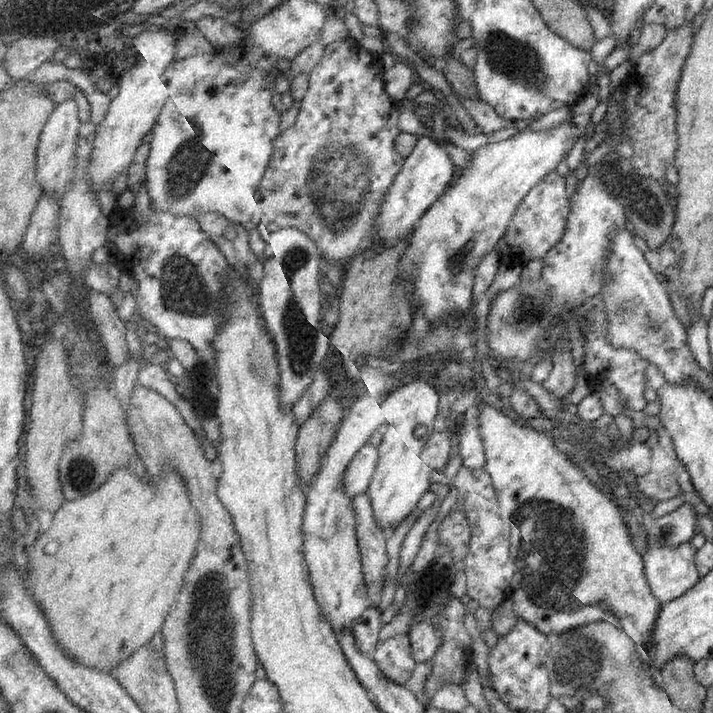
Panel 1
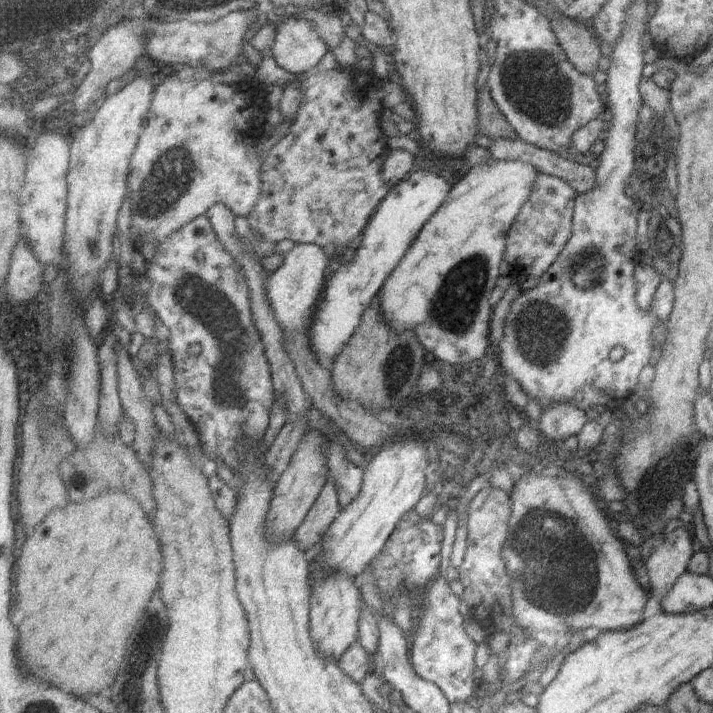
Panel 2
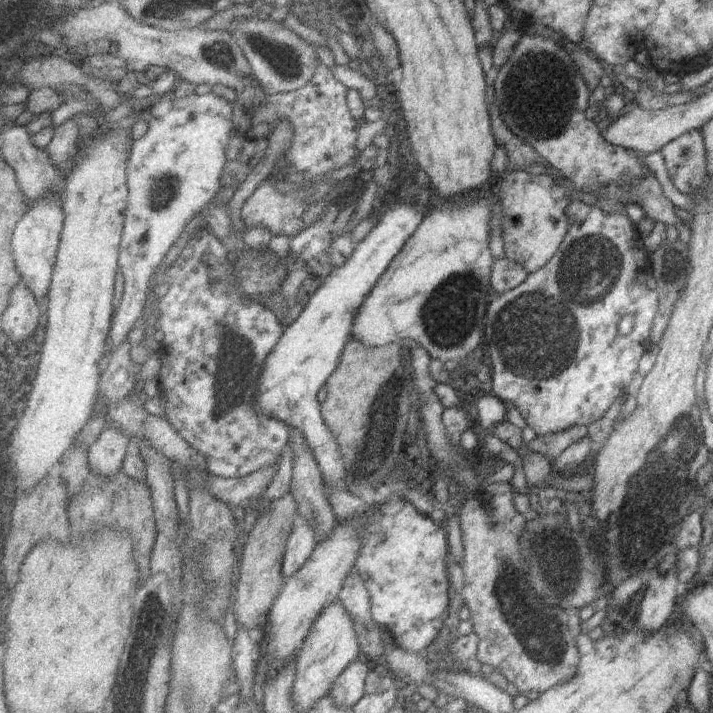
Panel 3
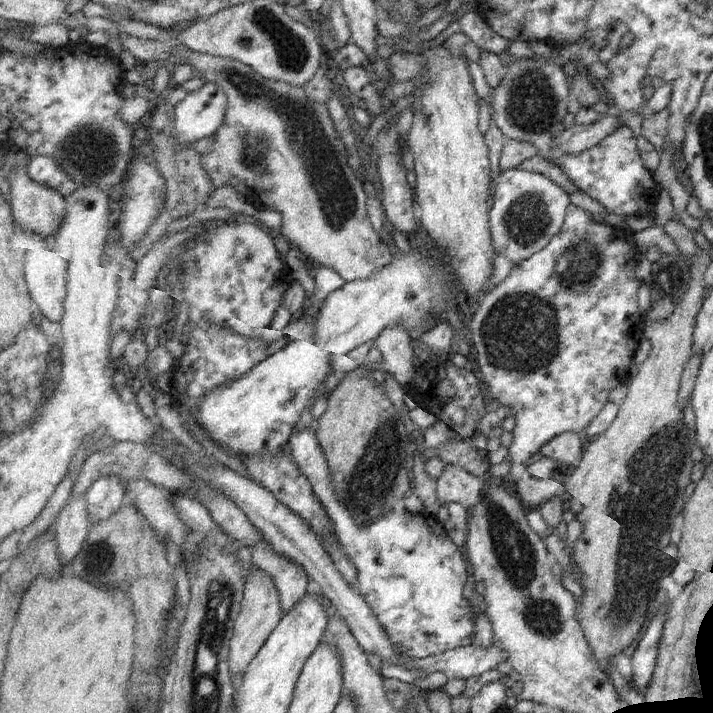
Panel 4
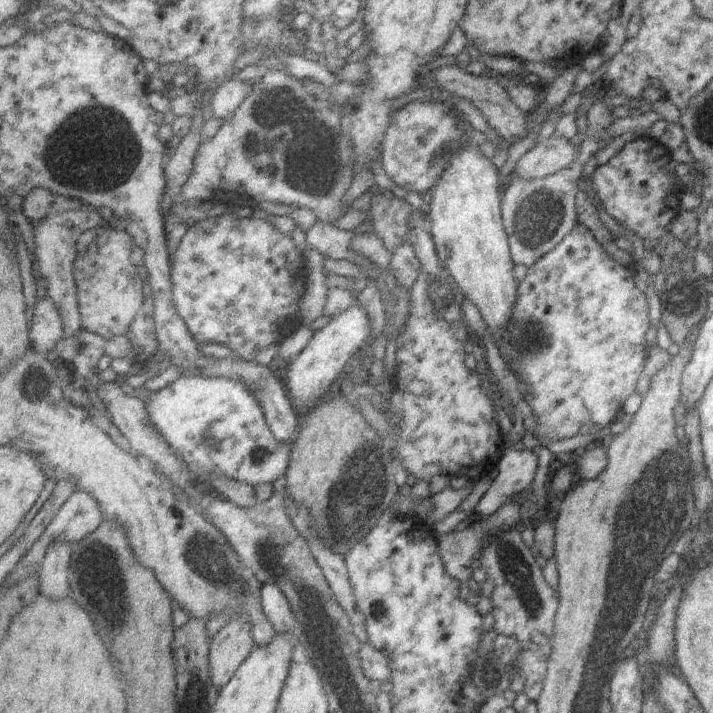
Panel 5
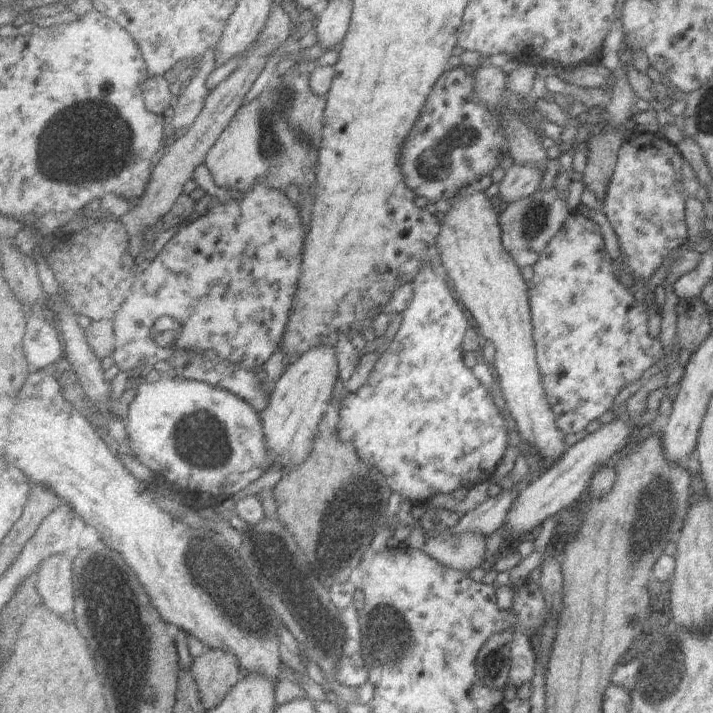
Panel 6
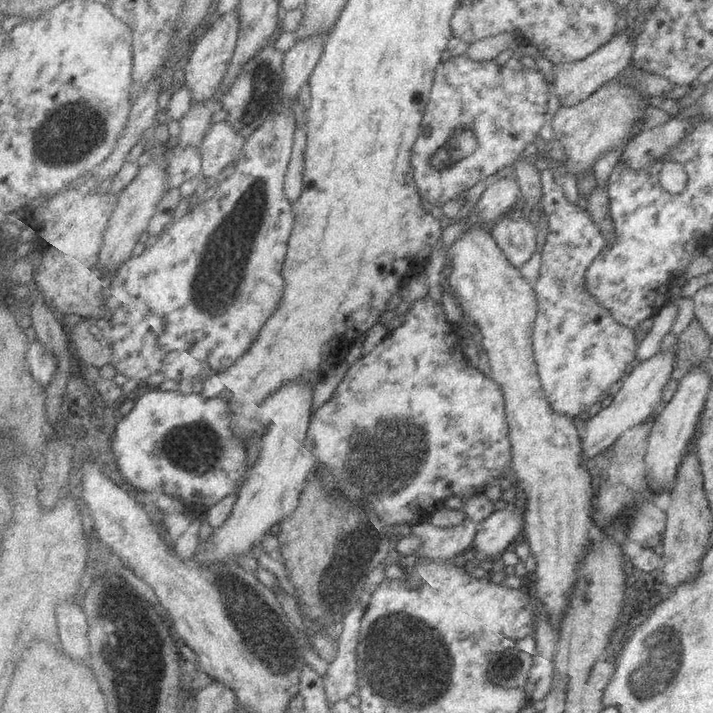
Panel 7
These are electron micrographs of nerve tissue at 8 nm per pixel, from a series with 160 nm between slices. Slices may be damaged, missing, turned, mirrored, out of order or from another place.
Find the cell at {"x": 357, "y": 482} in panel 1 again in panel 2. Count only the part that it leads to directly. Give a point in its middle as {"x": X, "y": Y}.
{"x": 327, "y": 509}

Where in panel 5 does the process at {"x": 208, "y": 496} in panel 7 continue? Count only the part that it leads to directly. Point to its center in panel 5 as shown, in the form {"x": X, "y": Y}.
{"x": 215, "y": 425}

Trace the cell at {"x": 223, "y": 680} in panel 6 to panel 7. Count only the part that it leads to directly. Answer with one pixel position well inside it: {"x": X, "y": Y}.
{"x": 215, "y": 706}

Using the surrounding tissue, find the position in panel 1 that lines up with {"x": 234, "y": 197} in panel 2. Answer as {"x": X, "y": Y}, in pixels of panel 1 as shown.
{"x": 240, "y": 205}

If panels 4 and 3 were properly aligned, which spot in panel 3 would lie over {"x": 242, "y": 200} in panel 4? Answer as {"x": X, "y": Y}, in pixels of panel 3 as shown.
{"x": 251, "y": 204}

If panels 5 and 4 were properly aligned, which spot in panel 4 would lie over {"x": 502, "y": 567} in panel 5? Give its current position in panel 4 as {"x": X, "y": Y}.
{"x": 511, "y": 571}

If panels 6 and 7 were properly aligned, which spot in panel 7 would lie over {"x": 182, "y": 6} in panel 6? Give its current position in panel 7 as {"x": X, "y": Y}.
{"x": 174, "y": 0}

